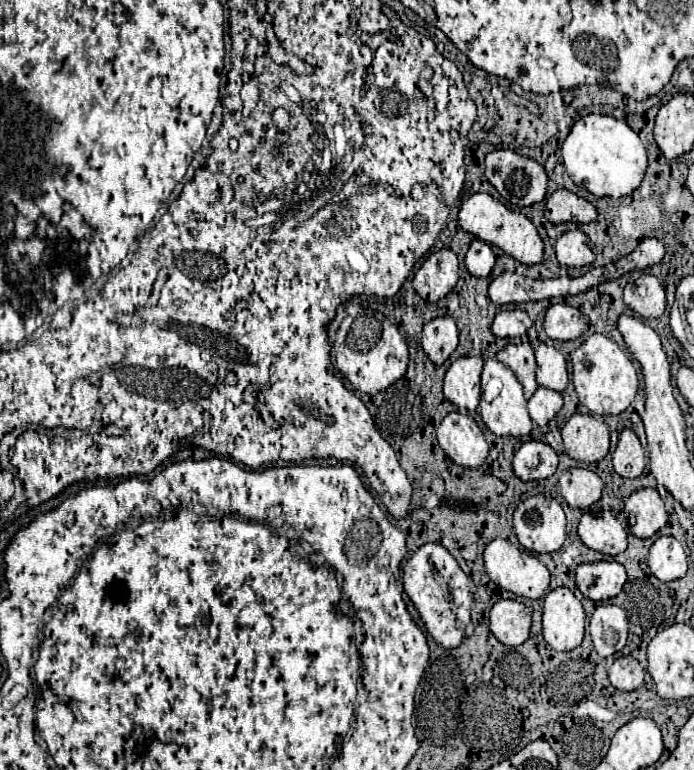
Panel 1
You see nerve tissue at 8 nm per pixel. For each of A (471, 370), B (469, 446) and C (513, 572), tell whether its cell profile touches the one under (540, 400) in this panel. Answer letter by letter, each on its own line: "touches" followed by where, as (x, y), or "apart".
A: apart
B: apart
C: apart

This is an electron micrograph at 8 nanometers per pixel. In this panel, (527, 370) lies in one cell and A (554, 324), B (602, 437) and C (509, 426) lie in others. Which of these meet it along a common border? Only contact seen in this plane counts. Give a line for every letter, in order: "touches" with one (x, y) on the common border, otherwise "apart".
A: apart
B: apart
C: touches (513, 373)

